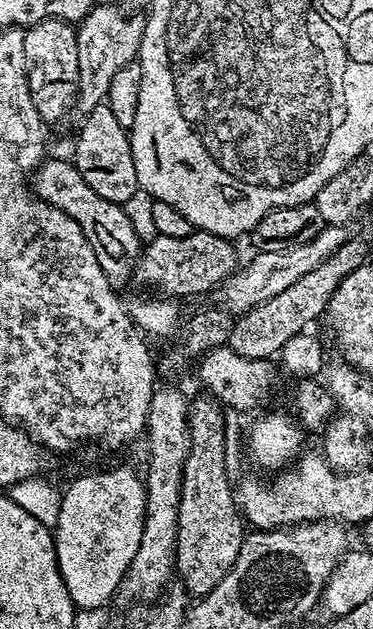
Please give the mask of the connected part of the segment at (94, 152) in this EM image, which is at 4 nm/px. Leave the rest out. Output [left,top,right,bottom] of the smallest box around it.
[71,104,139,203]

